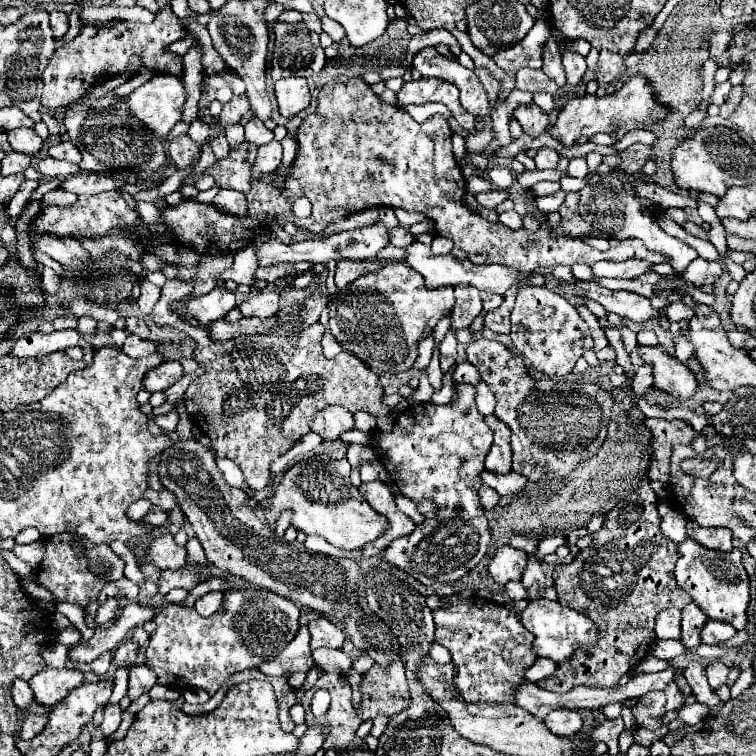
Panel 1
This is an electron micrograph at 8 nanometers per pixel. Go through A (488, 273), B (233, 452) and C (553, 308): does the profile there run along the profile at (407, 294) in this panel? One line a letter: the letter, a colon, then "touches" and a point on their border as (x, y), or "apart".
A: touches (423, 278)
B: touches (361, 360)
C: apart

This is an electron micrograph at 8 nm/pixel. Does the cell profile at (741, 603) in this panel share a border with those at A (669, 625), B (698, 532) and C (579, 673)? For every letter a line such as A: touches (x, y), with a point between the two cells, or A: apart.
A: apart
B: touches (707, 546)
C: touches (675, 578)

